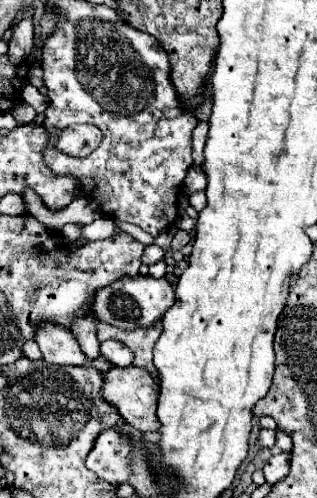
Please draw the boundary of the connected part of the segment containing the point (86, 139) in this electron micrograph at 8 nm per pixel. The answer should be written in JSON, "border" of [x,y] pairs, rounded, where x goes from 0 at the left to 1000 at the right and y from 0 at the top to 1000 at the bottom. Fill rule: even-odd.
{"border":[[[227,249],[183,269],[170,297],[215,313],[265,317],[315,289],[315,281],[322,281],[322,265],[303,253]]]}

